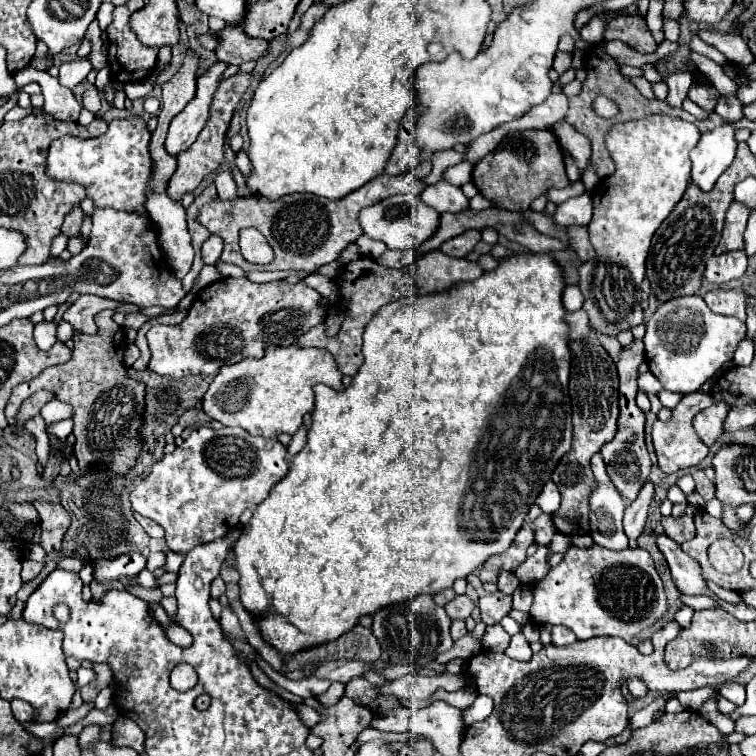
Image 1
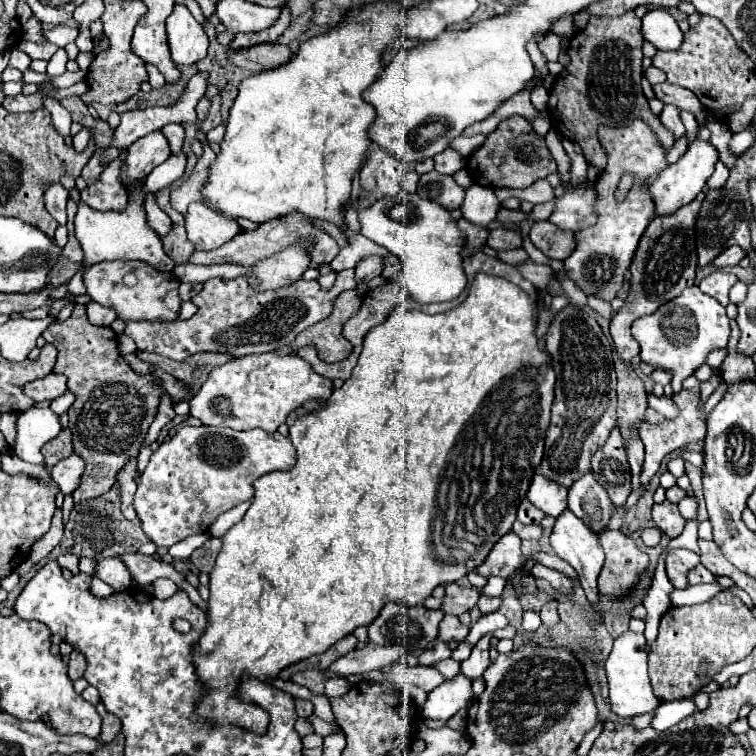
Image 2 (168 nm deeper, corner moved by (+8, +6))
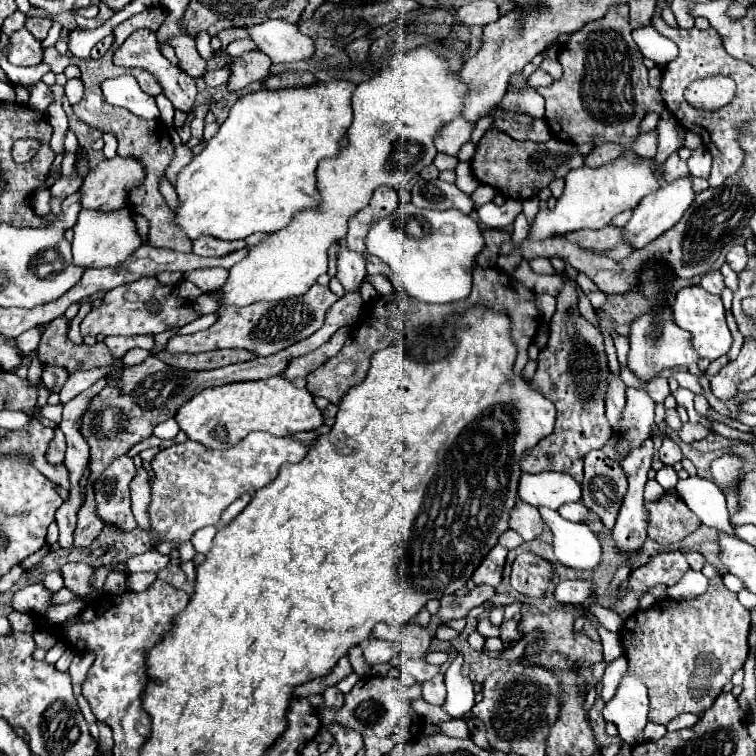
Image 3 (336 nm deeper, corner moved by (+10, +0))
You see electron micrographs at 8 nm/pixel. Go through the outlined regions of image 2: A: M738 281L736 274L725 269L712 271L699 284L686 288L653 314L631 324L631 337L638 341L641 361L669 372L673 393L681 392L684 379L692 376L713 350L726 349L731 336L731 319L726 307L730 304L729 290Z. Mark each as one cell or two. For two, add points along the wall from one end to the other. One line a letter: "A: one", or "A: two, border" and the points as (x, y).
A: two, border (697, 284), (701, 291), (710, 295), (725, 307)

